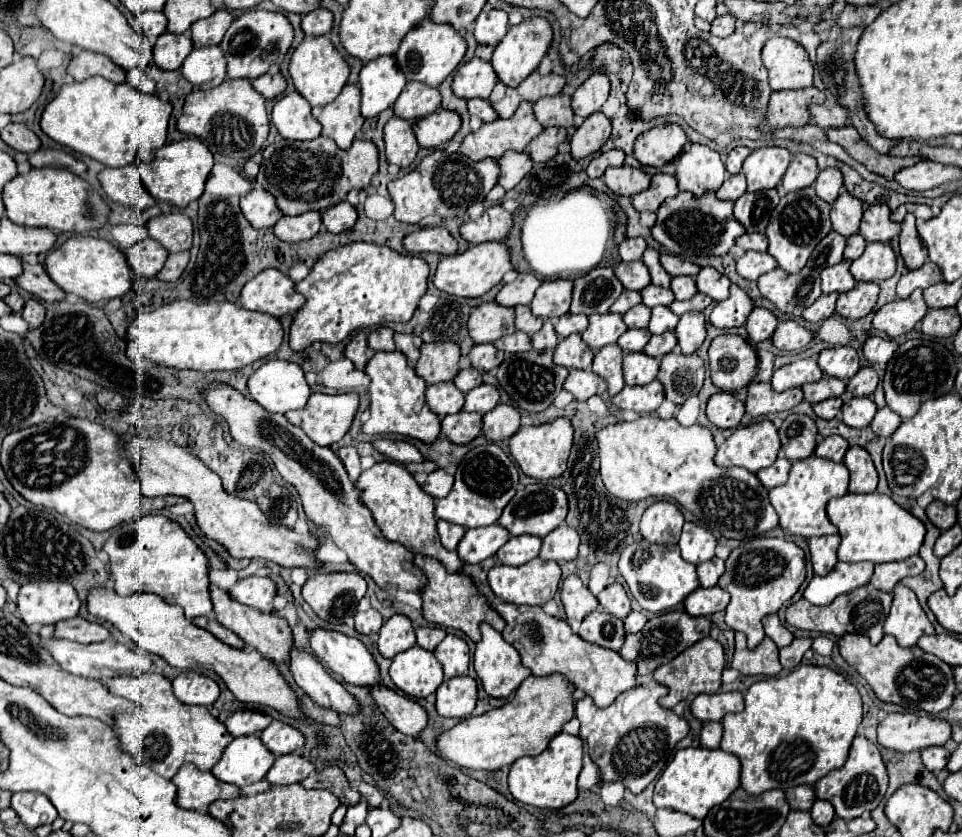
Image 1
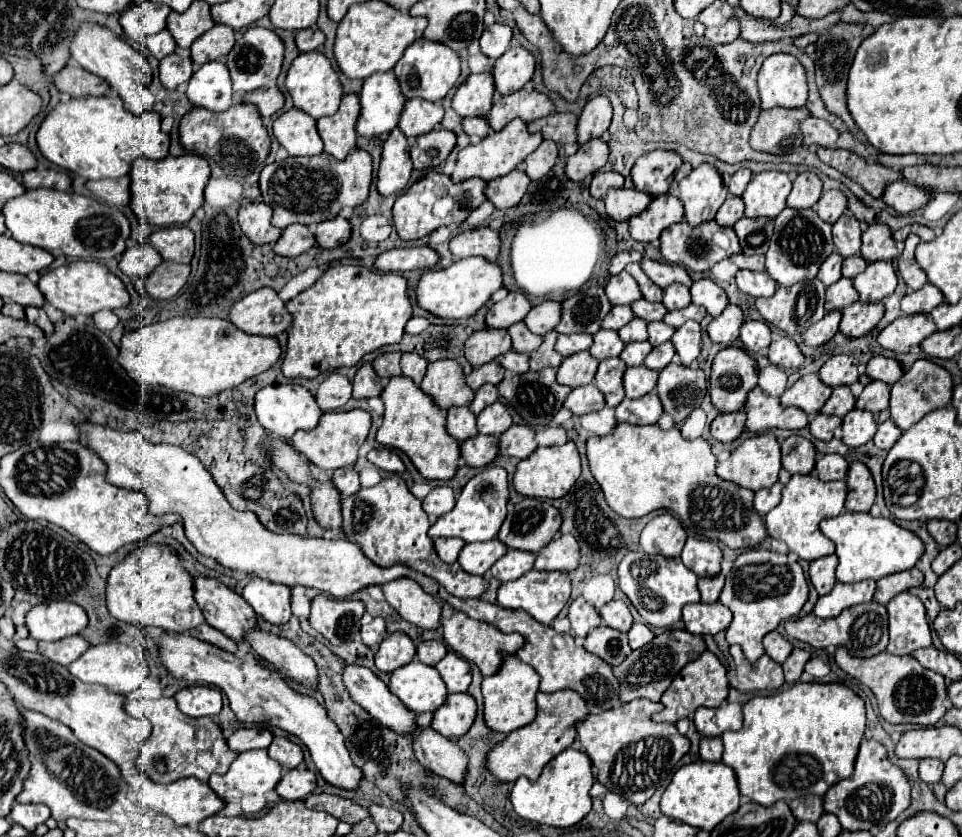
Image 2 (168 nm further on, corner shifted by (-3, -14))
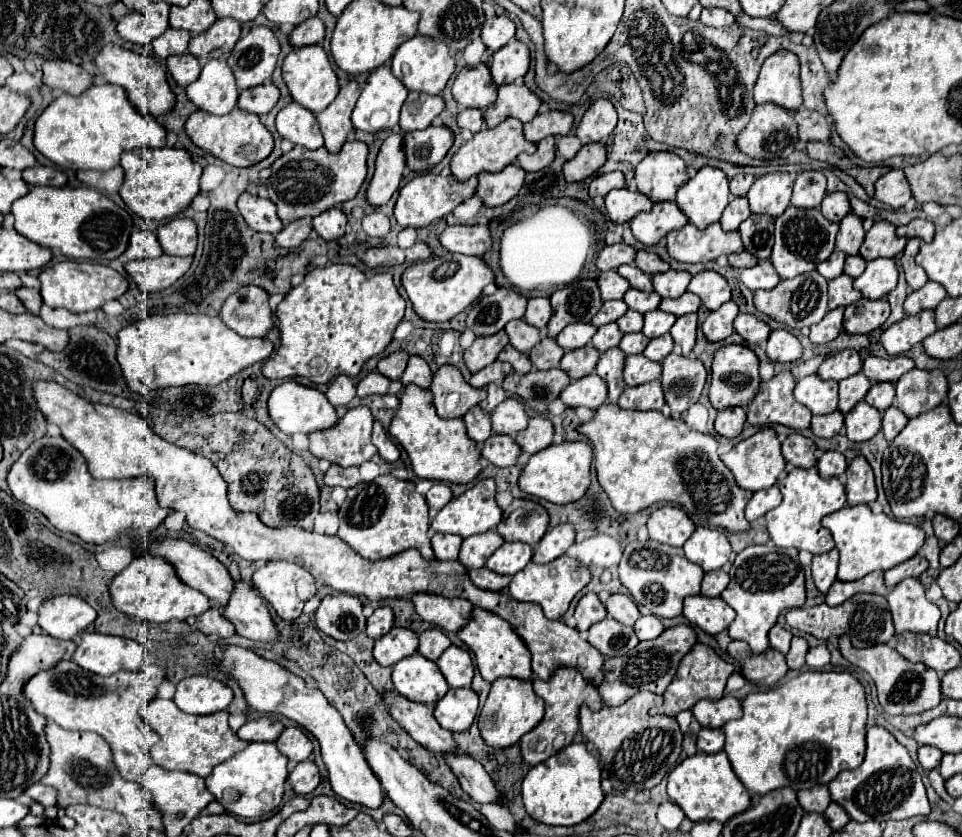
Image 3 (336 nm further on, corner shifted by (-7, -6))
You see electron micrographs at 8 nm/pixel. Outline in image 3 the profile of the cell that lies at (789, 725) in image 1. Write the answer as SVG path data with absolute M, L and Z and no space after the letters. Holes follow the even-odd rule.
M804 672L790 682L768 692L752 692L742 700L744 716L724 726L726 754L730 764L750 794L768 794L792 786L794 790L832 782L838 772L854 770L864 760L866 734L866 692L848 672Z

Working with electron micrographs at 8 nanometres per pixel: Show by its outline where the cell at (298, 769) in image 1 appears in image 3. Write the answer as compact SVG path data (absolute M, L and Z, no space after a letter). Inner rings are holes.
M312 760L298 762L288 774L288 784L296 794L310 794L320 784L320 772Z

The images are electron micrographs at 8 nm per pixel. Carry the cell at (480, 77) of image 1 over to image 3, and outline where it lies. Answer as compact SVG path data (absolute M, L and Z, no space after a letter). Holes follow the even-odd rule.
M480 62L472 68L464 68L458 74L452 86L452 96L462 108L486 110L496 100L496 90L498 90L498 84L492 82L488 64Z

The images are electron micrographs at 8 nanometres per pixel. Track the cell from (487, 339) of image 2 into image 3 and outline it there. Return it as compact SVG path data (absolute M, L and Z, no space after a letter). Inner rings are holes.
M504 330L492 334L492 336L478 336L472 346L464 352L464 362L470 372L478 372L484 366L492 364L500 350L508 344L508 334Z

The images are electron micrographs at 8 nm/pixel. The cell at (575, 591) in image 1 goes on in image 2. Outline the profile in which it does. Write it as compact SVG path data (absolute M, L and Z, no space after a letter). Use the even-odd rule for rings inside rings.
M576 598L570 604L570 612L568 612L568 620L572 624L572 632L578 638L584 638L592 628L602 624L600 614L596 612L596 608L592 608L584 598Z

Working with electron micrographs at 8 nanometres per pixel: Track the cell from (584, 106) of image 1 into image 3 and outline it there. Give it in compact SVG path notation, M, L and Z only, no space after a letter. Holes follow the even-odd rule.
M598 98L590 104L584 118L576 126L576 136L582 144L602 142L616 126L616 108L608 98Z

